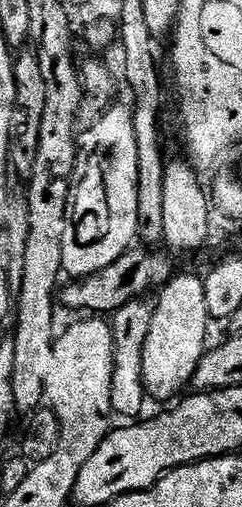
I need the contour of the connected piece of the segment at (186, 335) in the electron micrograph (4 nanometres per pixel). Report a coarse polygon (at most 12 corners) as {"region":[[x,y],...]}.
{"region":[[201,277],[153,303],[144,384],[169,403],[193,383],[212,319]]}

